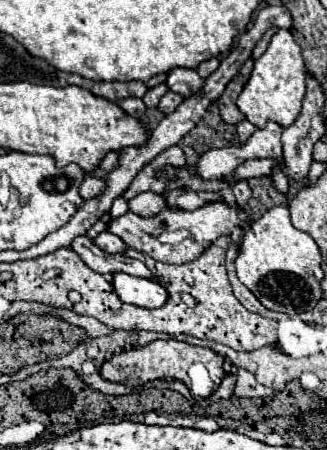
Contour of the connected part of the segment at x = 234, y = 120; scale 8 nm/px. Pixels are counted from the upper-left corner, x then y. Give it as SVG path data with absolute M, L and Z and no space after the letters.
M246 60L244 66L240 68L240 72L230 80L230 84L226 86L224 94L218 98L218 108L220 108L220 116L224 118L224 122L228 124L238 124L244 120L244 114L240 112L240 108L236 106L236 98L240 96L242 88L246 86L248 78L250 78L250 72L254 68L254 60Z

